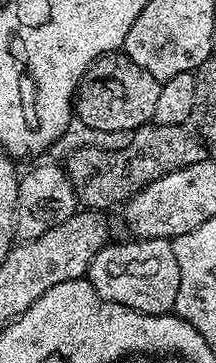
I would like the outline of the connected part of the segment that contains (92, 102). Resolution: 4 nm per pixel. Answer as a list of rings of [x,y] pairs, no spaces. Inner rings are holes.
[[[107,52],[101,58],[94,60],[89,66],[89,70],[81,78],[79,88],[75,91],[73,101],[73,112],[78,123],[85,126],[93,126],[93,130],[125,130],[134,132],[137,128],[142,128],[144,124],[154,121],[157,110],[157,97],[161,94],[161,82],[149,74],[133,58],[129,58],[126,52]]]

